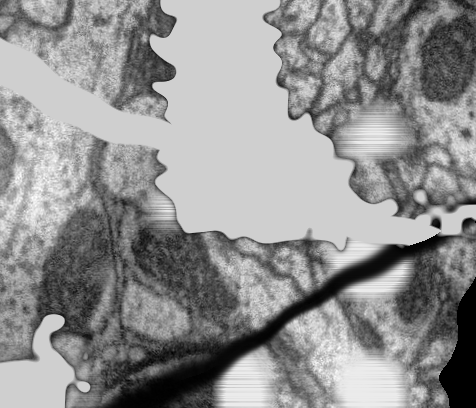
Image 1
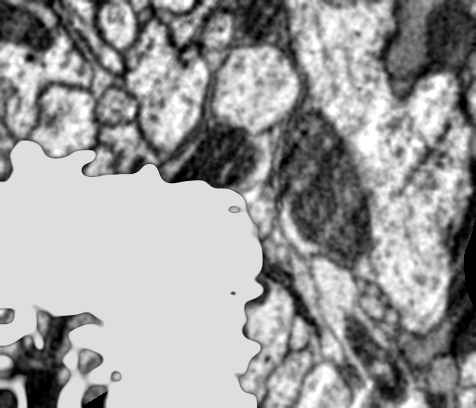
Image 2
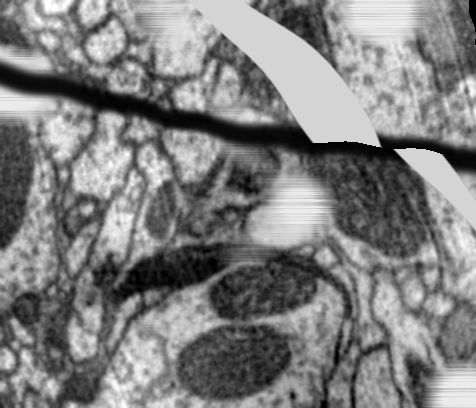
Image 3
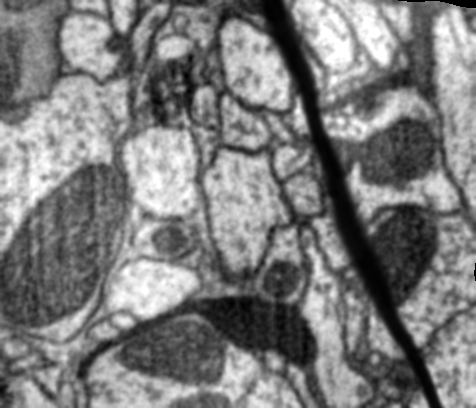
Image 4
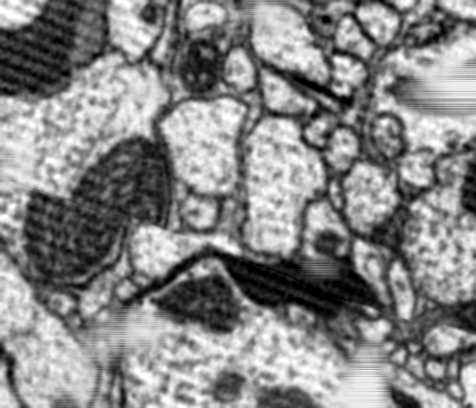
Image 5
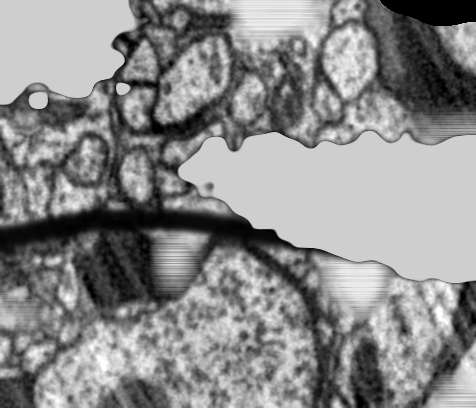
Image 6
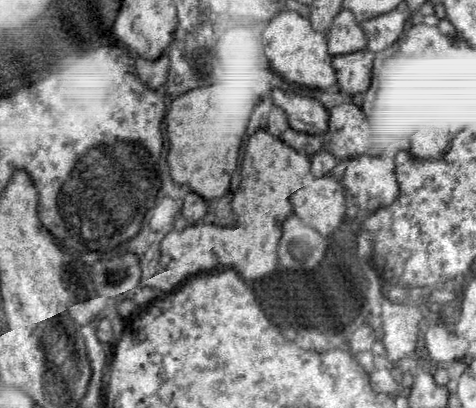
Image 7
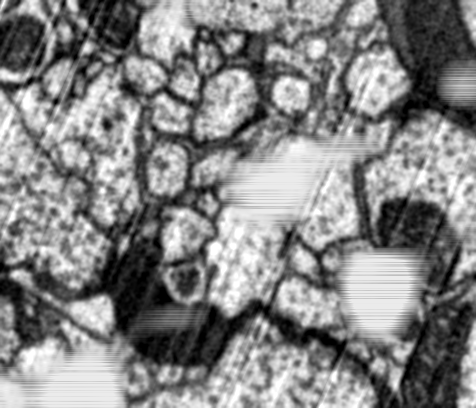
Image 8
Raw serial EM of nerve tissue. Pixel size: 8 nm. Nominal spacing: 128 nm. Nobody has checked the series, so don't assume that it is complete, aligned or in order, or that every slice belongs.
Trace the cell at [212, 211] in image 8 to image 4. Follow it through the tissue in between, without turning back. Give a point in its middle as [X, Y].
[344, 389]

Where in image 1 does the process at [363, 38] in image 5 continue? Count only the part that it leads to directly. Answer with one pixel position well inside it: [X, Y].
[330, 32]

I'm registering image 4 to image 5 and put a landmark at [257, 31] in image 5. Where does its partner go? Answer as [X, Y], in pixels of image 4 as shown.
[233, 65]

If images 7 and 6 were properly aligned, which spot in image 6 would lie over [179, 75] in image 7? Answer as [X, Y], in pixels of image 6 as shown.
[305, 123]

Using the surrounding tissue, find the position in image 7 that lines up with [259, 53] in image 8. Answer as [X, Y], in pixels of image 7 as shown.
[271, 7]

